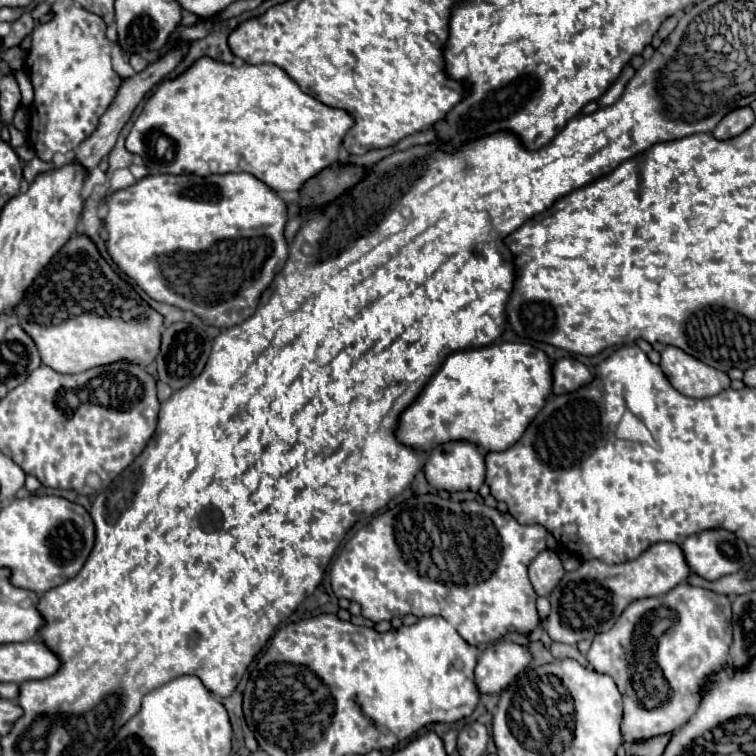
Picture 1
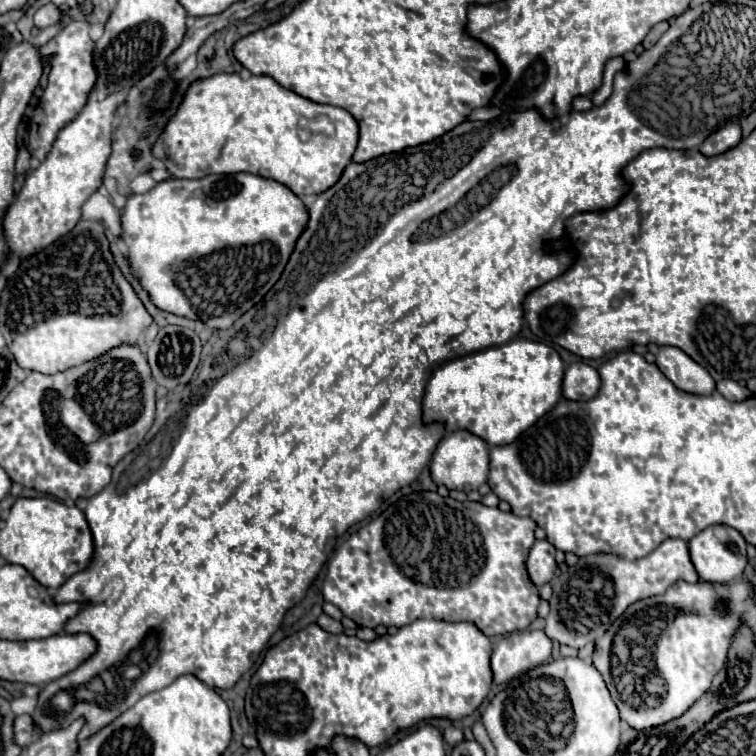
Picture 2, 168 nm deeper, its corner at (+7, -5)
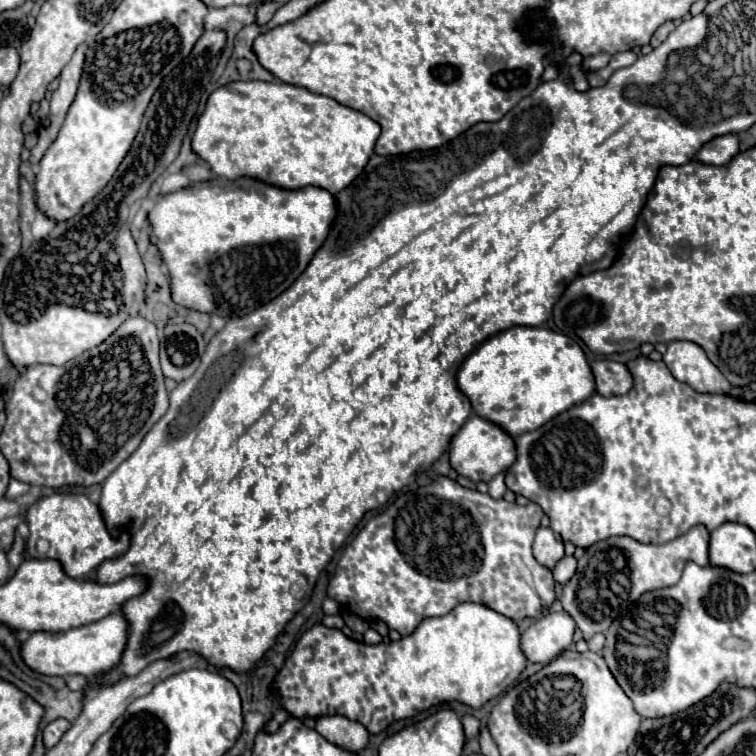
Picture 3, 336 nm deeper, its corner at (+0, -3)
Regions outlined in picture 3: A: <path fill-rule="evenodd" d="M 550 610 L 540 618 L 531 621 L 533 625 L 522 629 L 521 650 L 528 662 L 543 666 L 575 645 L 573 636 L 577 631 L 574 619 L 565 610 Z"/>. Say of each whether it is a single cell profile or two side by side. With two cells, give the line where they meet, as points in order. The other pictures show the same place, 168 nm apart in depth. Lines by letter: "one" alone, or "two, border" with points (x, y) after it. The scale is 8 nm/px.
A: one

